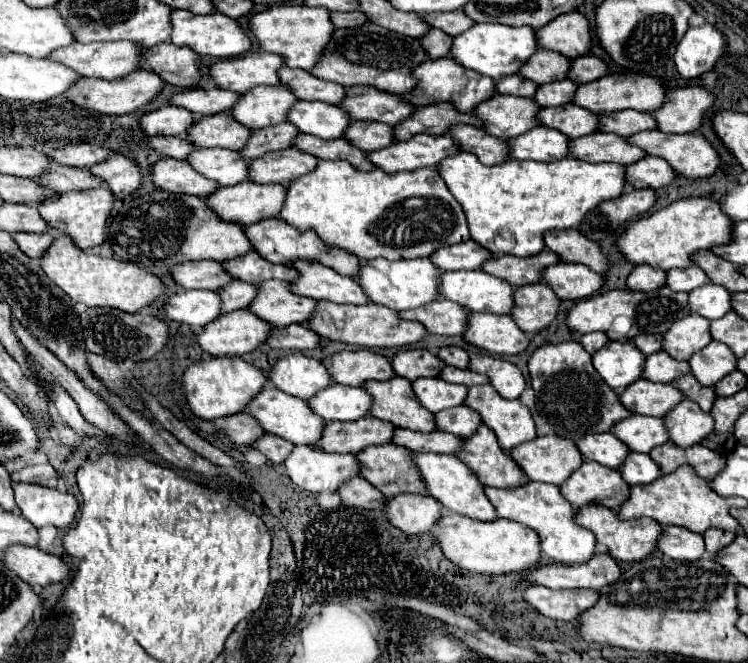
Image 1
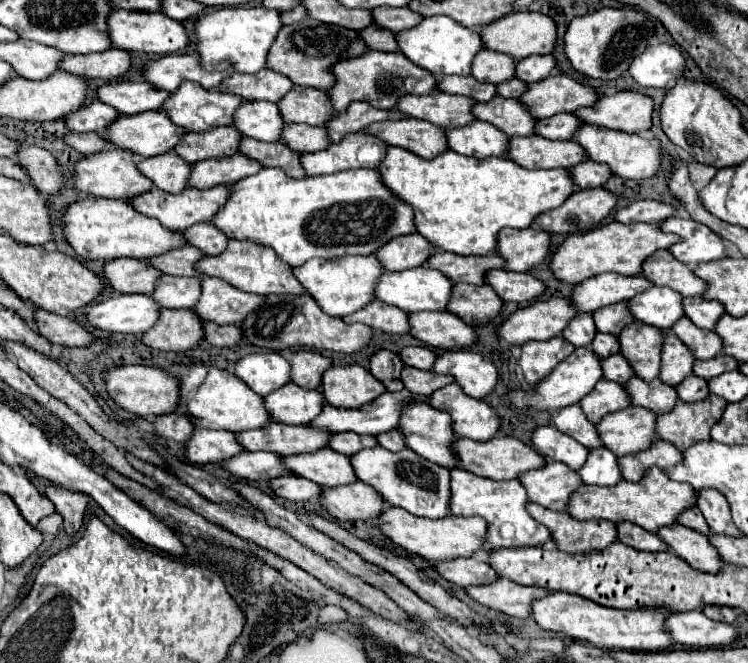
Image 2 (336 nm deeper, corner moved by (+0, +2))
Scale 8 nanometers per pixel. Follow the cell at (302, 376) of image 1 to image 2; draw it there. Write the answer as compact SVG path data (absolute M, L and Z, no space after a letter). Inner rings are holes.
M274 351L252 353L236 363L236 375L264 397L290 381L290 363Z

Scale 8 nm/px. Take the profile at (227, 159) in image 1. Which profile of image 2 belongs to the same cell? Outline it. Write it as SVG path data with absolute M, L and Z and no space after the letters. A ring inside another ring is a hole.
M174 151L166 155L142 159L138 163L138 169L148 179L154 181L156 189L162 189L168 193L180 193L188 187L186 177L190 177L190 163L182 161Z

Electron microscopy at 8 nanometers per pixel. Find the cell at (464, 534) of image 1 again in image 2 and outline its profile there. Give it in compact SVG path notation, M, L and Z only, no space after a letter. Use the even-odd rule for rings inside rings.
M386 507L380 515L380 529L408 553L420 555L430 563L452 561L460 557L472 557L472 553L480 551L486 541L486 521L482 517L444 517L444 519L426 519L406 513L398 507Z

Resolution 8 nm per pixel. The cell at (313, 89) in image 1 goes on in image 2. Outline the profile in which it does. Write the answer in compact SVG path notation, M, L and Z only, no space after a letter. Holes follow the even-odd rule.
M262 69L260 73L254 75L242 75L242 73L232 73L220 83L220 91L224 93L234 93L244 97L246 101L272 101L278 103L288 89L294 87L294 83L288 77L282 77L280 73L274 73L272 69Z

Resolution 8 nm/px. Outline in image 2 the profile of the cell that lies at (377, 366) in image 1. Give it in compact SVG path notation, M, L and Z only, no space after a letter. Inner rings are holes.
M296 351L290 359L292 383L304 389L318 389L322 381L322 373L334 365L330 357L324 357L314 351Z

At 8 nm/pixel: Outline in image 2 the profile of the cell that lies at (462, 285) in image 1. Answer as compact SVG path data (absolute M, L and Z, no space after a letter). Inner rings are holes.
M428 265L406 269L400 273L384 273L376 285L376 297L388 305L396 305L408 313L416 311L446 311L450 303L450 293L454 289L454 281L444 277L444 273L438 273L436 269L430 269Z

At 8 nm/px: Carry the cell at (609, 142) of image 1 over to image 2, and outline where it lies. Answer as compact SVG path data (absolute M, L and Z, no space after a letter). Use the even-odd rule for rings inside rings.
M538 135L512 137L508 159L526 169L570 169L584 161L582 147L576 141L552 141Z

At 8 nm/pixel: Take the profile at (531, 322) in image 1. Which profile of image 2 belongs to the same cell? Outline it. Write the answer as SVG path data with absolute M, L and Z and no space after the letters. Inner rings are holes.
M456 283L448 311L474 327L492 323L502 305L504 301L498 297L498 293L494 293L494 289L490 289L490 285L476 287L468 283Z

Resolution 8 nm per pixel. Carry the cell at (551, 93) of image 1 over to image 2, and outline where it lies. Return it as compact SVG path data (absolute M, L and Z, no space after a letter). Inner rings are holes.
M514 79L514 81L504 81L504 83L498 85L498 95L500 95L500 97L520 99L522 93L526 91L526 87L528 87L526 81L518 81L518 79Z

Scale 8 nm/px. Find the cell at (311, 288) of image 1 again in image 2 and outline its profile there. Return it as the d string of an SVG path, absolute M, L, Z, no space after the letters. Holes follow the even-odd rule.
M230 241L228 249L222 255L200 259L196 269L210 277L220 277L246 293L256 293L256 295L278 295L278 293L302 295L302 293L306 293L302 289L302 285L298 285L298 279L294 277L294 269L288 267L274 253L274 249L270 249L266 245L256 245L252 241Z

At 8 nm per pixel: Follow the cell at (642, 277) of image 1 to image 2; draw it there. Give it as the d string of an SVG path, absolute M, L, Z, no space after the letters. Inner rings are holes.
M614 303L608 307L602 307L592 313L596 329L602 333L612 333L618 335L626 325L630 325L634 319L630 317L630 309L626 309L626 303Z

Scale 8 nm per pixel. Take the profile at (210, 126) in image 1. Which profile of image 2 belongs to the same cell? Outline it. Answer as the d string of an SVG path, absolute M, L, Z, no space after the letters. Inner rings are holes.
M146 111L146 113L138 113L138 115L120 115L120 119L116 123L110 125L110 129L106 129L106 139L120 147L120 149L128 149L132 153L138 153L140 157L154 157L154 155L162 155L172 151L178 141L182 141L182 137L186 135L186 129L180 129L178 125L174 125L164 111Z

